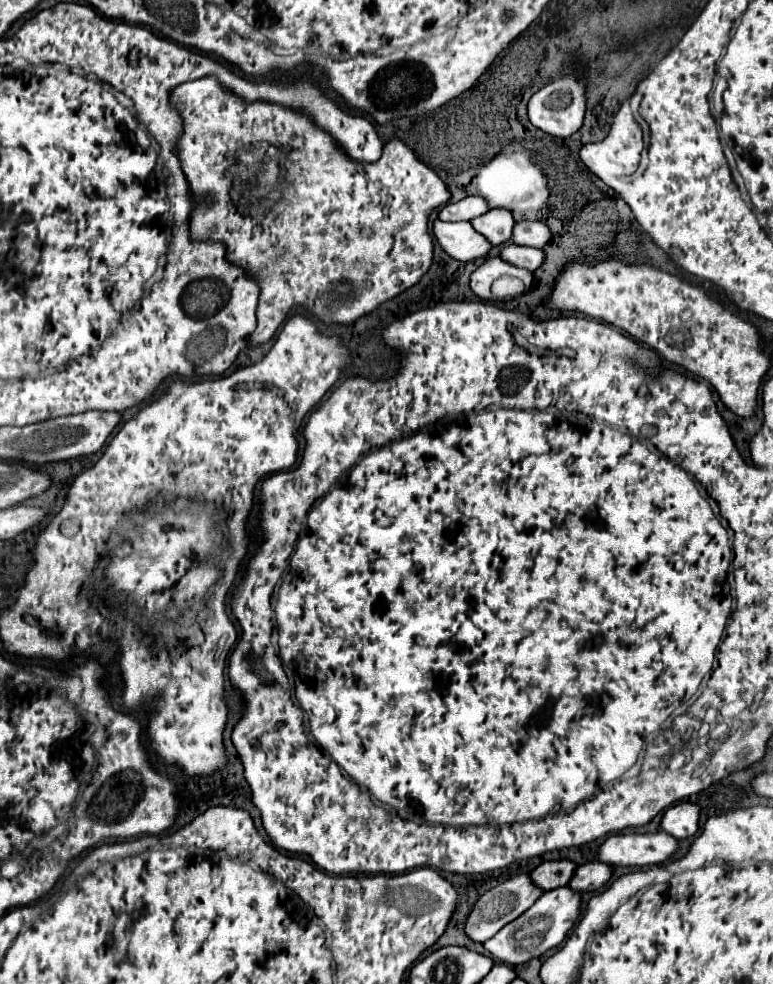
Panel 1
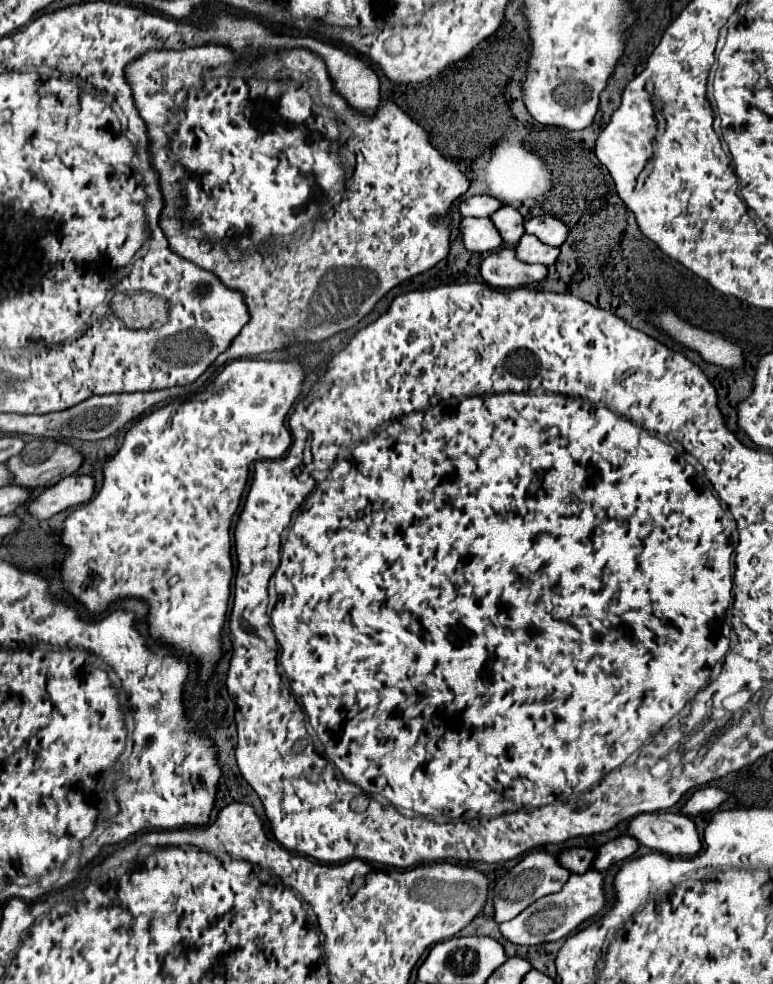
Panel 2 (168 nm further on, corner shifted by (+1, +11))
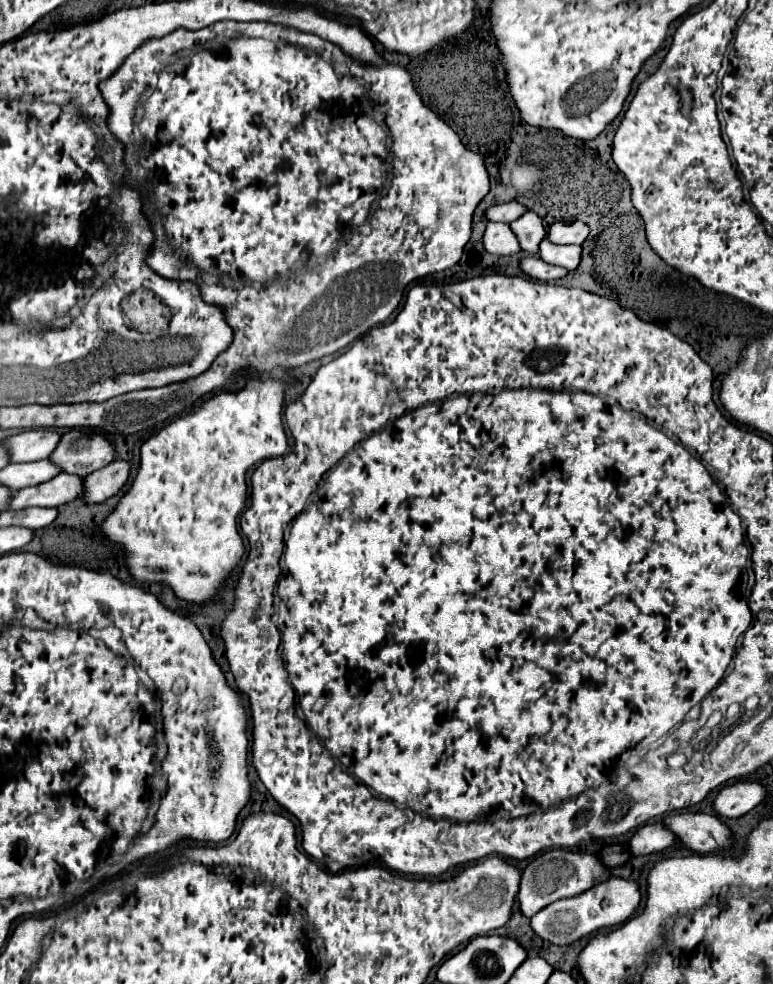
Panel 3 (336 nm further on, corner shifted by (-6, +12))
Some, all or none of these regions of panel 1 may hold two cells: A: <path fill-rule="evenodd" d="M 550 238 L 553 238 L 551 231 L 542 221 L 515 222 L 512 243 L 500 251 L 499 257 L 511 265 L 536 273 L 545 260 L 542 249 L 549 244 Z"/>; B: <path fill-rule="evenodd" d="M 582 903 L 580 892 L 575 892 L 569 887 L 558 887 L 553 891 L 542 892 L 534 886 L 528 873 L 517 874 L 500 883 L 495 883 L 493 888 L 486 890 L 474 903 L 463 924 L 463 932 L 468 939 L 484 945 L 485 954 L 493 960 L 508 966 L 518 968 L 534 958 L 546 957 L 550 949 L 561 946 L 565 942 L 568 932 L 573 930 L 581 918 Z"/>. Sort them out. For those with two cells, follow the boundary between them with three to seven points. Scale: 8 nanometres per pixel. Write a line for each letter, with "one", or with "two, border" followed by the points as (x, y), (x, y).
A: two, border (512, 242), (527, 246), (541, 249)
B: two, border (542, 892), (524, 912), (504, 924), (483, 944)

